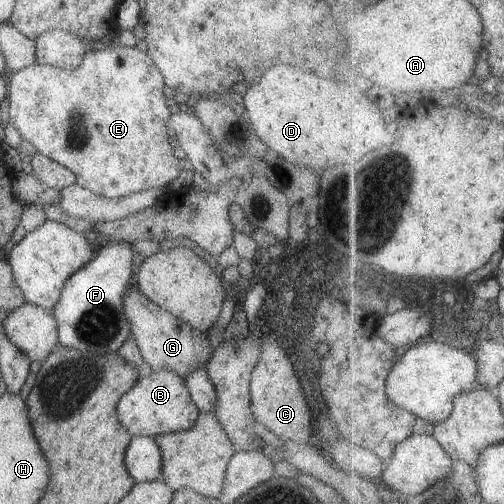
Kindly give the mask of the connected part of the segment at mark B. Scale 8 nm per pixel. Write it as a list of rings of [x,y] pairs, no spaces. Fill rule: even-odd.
[[[153,371],[147,378],[140,378],[119,398],[116,411],[118,421],[133,437],[154,437],[190,429],[199,410],[185,388],[184,380],[173,371]]]

